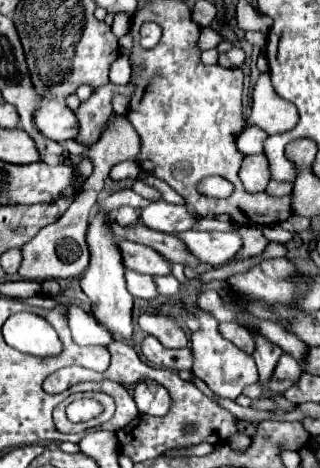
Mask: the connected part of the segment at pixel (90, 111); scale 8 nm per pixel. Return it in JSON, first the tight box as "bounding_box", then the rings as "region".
{"bounding_box":[66,83,132,147],"region":[[[108,83],[108,85],[100,87],[100,89],[96,89],[92,93],[92,97],[86,103],[82,103],[82,105],[80,105],[80,101],[78,101],[76,95],[66,97],[66,105],[72,111],[78,109],[76,111],[76,119],[78,119],[78,125],[80,125],[80,133],[76,137],[78,143],[90,147],[92,143],[98,141],[98,137],[102,135],[106,123],[114,117],[114,109],[112,109],[112,97],[114,97],[114,93],[122,93],[122,95],[126,95],[130,99],[132,97],[132,85],[118,87],[114,83]]]}

